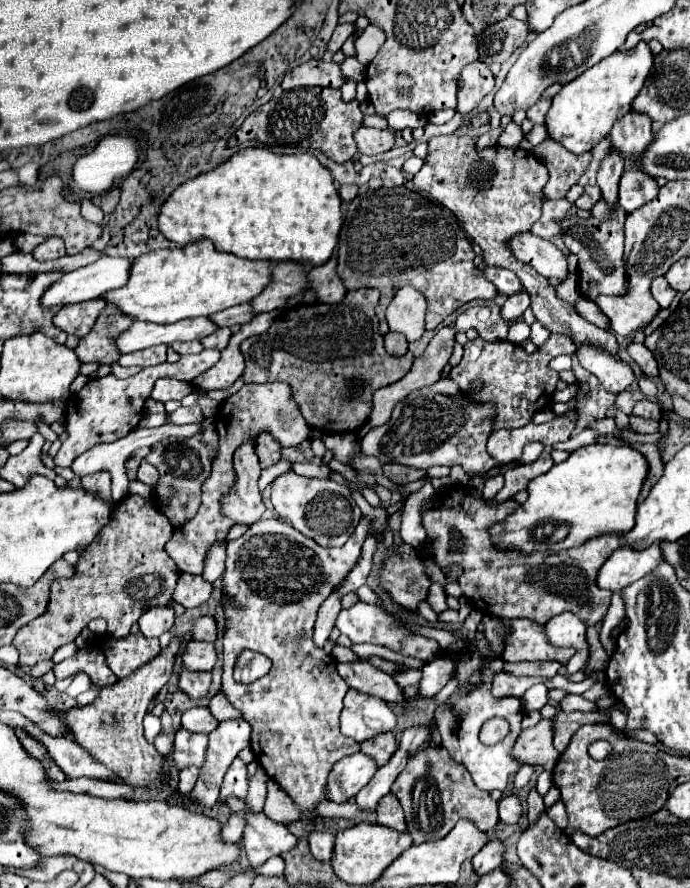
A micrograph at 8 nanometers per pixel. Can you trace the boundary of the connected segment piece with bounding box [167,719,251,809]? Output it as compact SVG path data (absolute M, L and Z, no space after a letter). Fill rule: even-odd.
M237 719L237 721L223 721L219 723L219 727L215 731L209 733L209 751L207 751L207 761L201 767L201 775L199 781L195 785L193 791L189 791L187 795L179 795L179 791L173 791L167 801L171 805L187 805L187 807L195 807L199 805L199 809L205 807L213 807L215 801L219 799L219 787L223 783L223 777L229 769L229 763L237 757L237 753L241 749L245 749L249 745L249 735L251 735L251 725L245 719Z

